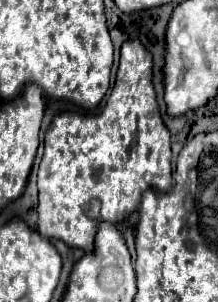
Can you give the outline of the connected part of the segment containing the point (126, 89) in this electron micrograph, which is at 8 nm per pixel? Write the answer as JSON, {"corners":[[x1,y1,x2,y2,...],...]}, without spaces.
{"corners":[[125,41,121,47,121,63,117,69,117,81,105,103,103,111,96,115,77,112,61,112,53,119,45,133,45,155,39,165,39,205,37,205,37,231,45,239,59,239,69,247,83,251,95,249,95,233,99,223,121,223,125,217,137,211,145,189,167,193,173,187,171,175,171,135,165,127,159,105,153,91,151,53,141,41]]}

